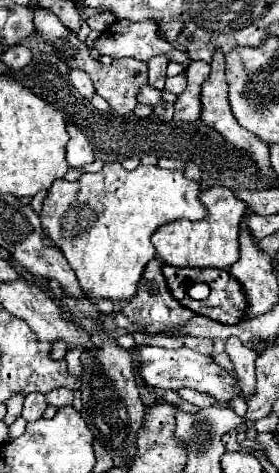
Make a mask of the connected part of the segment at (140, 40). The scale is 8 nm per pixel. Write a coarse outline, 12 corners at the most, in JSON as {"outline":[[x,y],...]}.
{"outline":[[119,19],[95,41],[113,59],[165,55],[189,67],[185,51],[159,37],[153,21]]}

